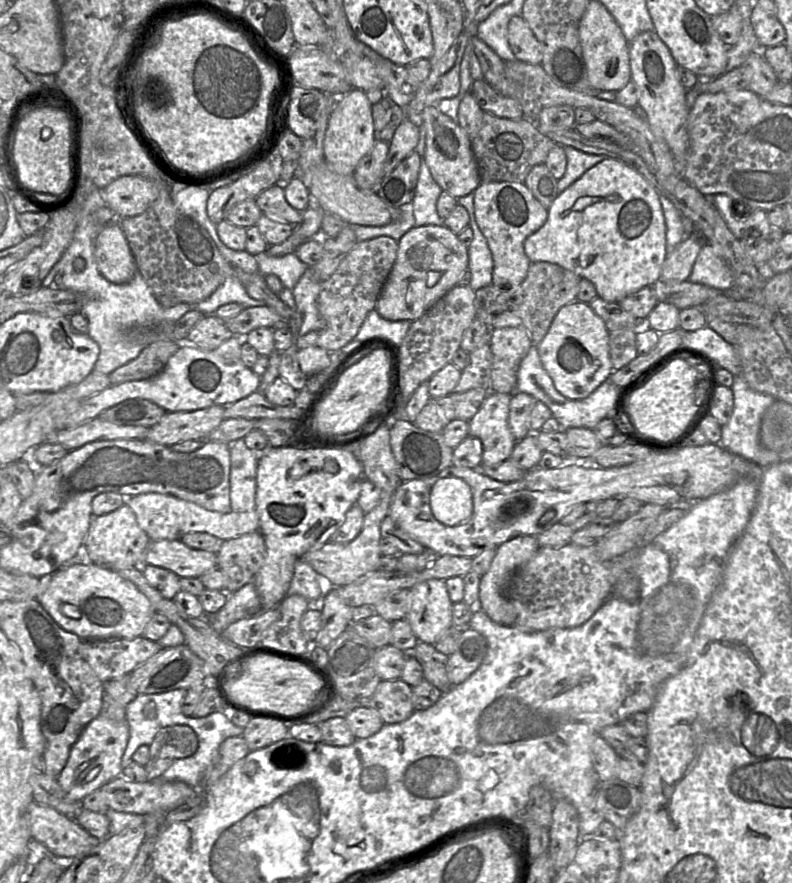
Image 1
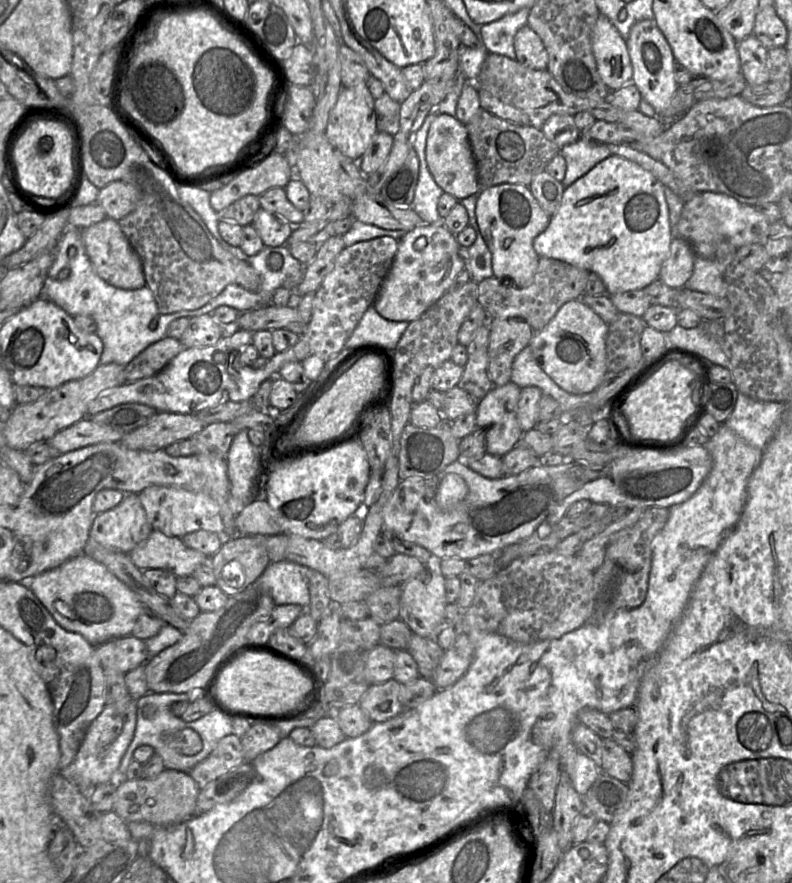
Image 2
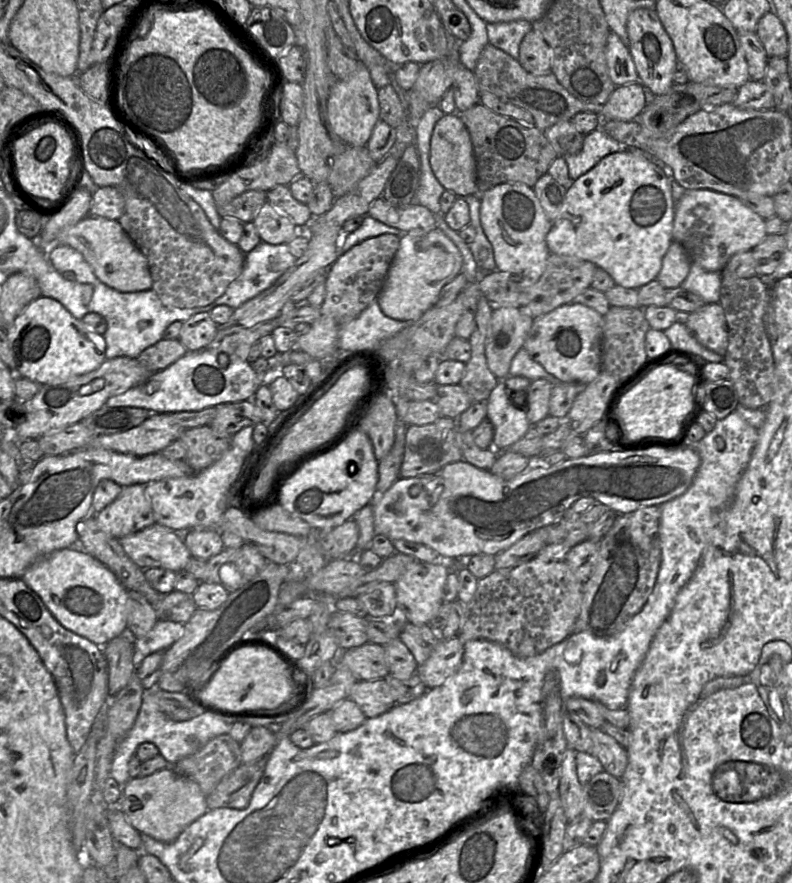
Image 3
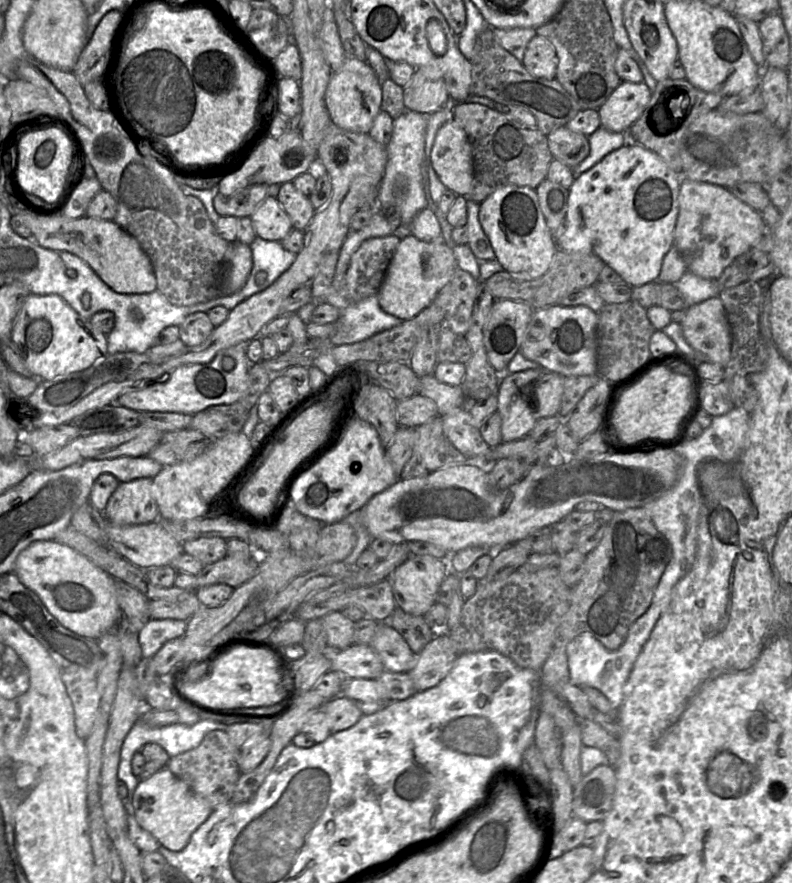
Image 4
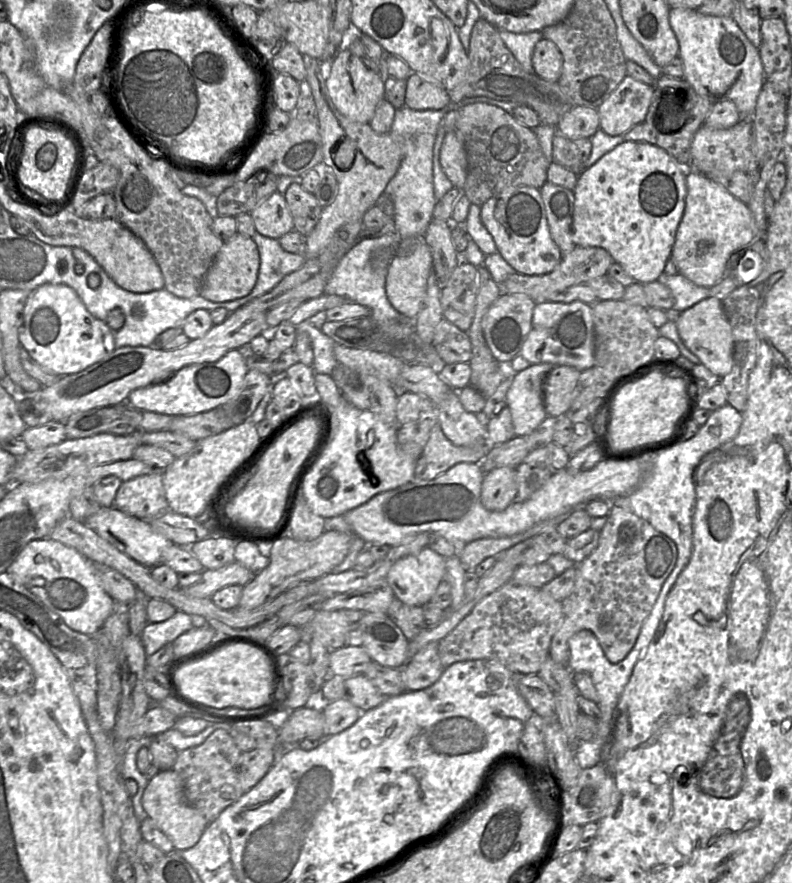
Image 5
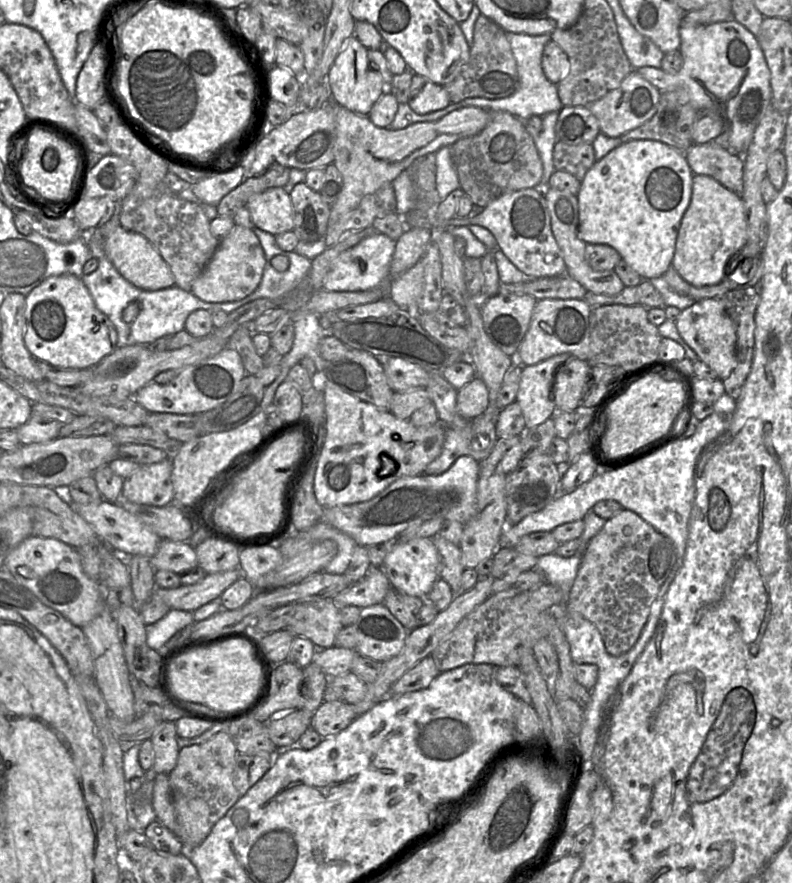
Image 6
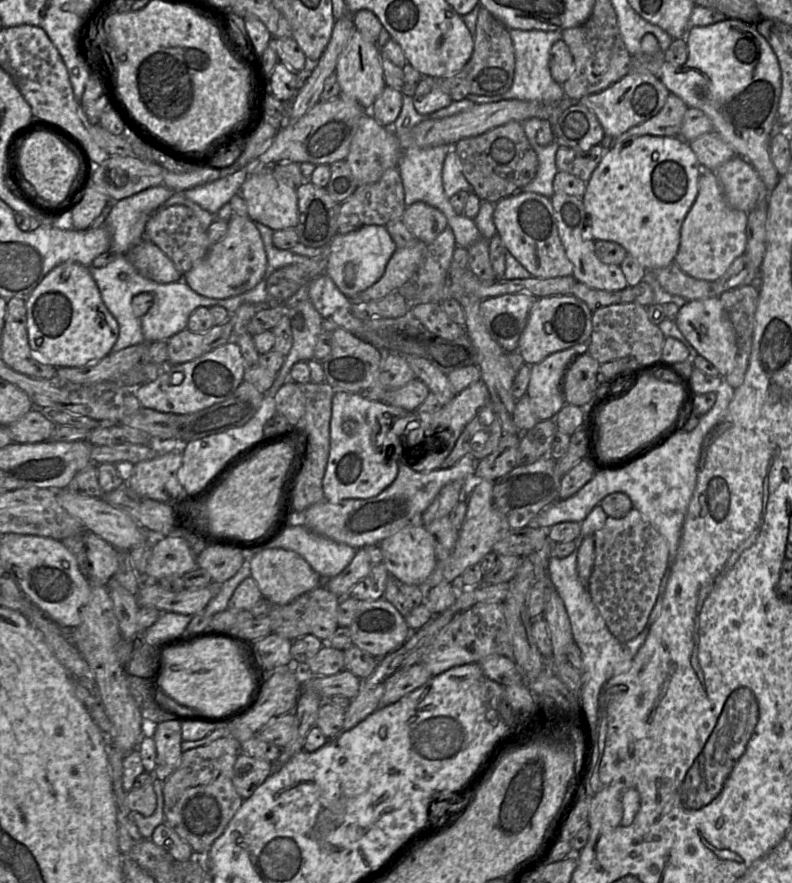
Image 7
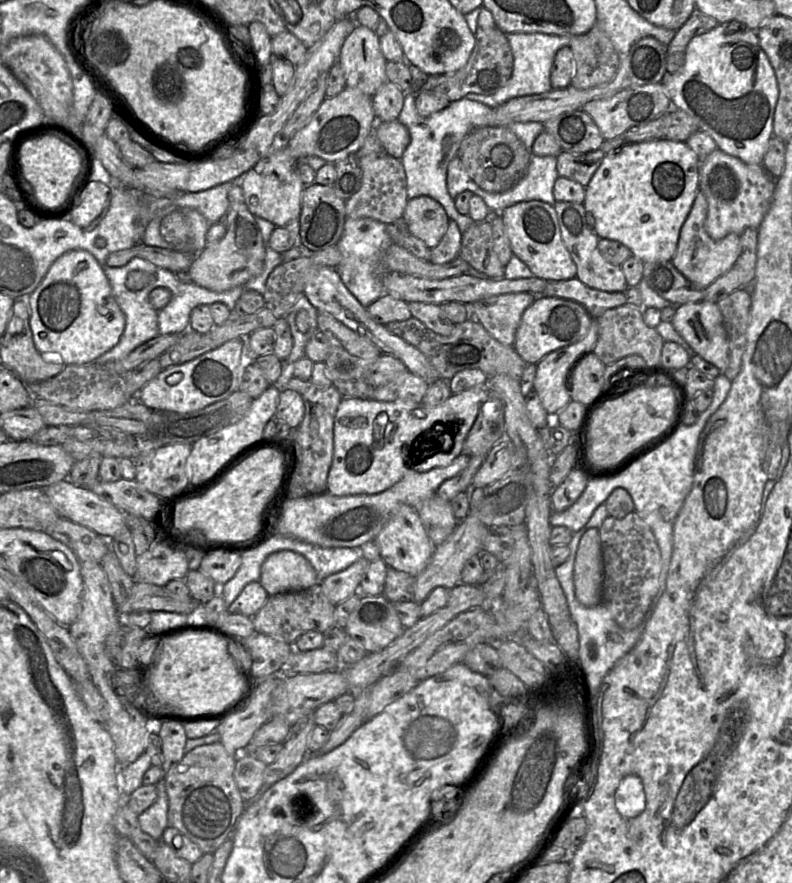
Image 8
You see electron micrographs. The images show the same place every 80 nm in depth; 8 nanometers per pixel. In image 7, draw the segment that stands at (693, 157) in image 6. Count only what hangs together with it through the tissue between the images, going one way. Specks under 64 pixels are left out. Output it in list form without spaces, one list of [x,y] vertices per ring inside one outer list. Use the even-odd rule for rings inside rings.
[[[714,135],[701,137],[688,144],[704,171],[715,172],[720,165],[735,157],[733,150]]]

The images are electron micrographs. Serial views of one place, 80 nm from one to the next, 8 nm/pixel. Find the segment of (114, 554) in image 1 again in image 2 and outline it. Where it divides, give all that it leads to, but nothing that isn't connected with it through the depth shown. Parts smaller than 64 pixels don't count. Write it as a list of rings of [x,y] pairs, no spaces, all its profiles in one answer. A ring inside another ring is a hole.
[[[126,494],[116,507],[93,516],[89,537],[104,547],[129,554],[153,528],[137,494]]]

